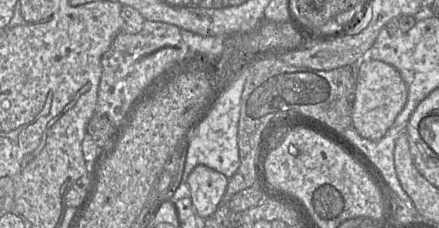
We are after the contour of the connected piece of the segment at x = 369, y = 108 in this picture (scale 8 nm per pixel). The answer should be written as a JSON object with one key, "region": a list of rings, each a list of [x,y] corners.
{"region":[[[363,59],[356,67],[352,126],[366,139],[371,141],[380,140],[404,108],[407,98],[407,85],[392,65],[379,60]]]}

